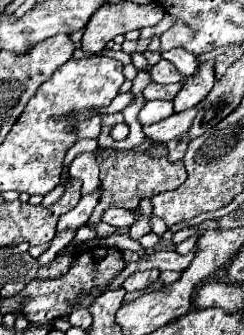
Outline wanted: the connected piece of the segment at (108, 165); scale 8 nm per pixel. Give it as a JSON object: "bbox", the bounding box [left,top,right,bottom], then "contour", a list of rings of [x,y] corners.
{"bbox":[89,138,187,224],"contour":[[[149,138],[149,140],[145,140],[145,142],[143,142],[141,146],[137,146],[137,148],[117,150],[115,154],[111,154],[111,156],[107,156],[107,158],[103,158],[103,160],[99,162],[99,166],[101,166],[99,178],[101,178],[101,190],[103,190],[103,194],[101,194],[101,200],[99,200],[95,212],[93,212],[91,220],[89,220],[91,224],[97,224],[97,222],[99,222],[99,216],[101,216],[101,212],[103,212],[105,208],[117,206],[117,208],[133,210],[133,208],[137,208],[139,200],[151,198],[151,196],[157,194],[157,192],[167,192],[167,190],[179,188],[179,186],[185,182],[185,176],[187,176],[187,174],[185,174],[185,166],[183,166],[181,160],[179,160],[179,162],[171,162],[167,156],[161,156],[161,158],[151,156],[151,160],[145,158],[145,156],[149,156],[147,150],[149,150],[151,146],[157,146],[157,144],[159,144],[159,142],[153,142],[153,140]]]}

